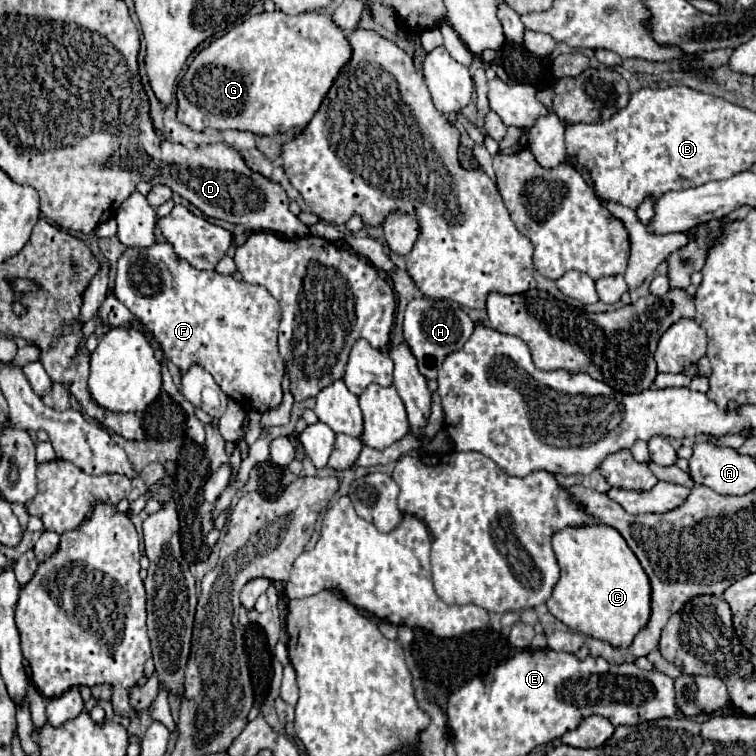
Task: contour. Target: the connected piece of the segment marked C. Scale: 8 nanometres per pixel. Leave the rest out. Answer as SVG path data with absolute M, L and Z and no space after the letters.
M594 522L588 526L568 526L552 536L552 548L560 566L560 578L546 602L550 614L574 632L610 642L614 646L630 646L632 638L646 626L650 618L650 580L620 532L612 526Z

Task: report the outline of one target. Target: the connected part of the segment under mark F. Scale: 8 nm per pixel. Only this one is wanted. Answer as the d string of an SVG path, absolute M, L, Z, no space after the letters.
M156 242L144 250L128 248L120 256L116 272L116 298L154 332L166 356L170 356L180 370L200 364L214 376L224 394L258 412L272 410L282 402L284 360L278 352L280 306L276 298L264 290L264 286L234 280L234 276L224 276L216 270L196 270L186 260L176 256L168 242Z

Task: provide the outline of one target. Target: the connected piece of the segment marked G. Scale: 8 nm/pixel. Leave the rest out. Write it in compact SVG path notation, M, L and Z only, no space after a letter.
M282 10L262 12L198 52L178 84L178 120L192 130L246 130L258 136L304 128L324 102L336 74L348 64L348 58L352 58L352 46L348 46L344 30L332 22L330 14L302 12L290 16Z

